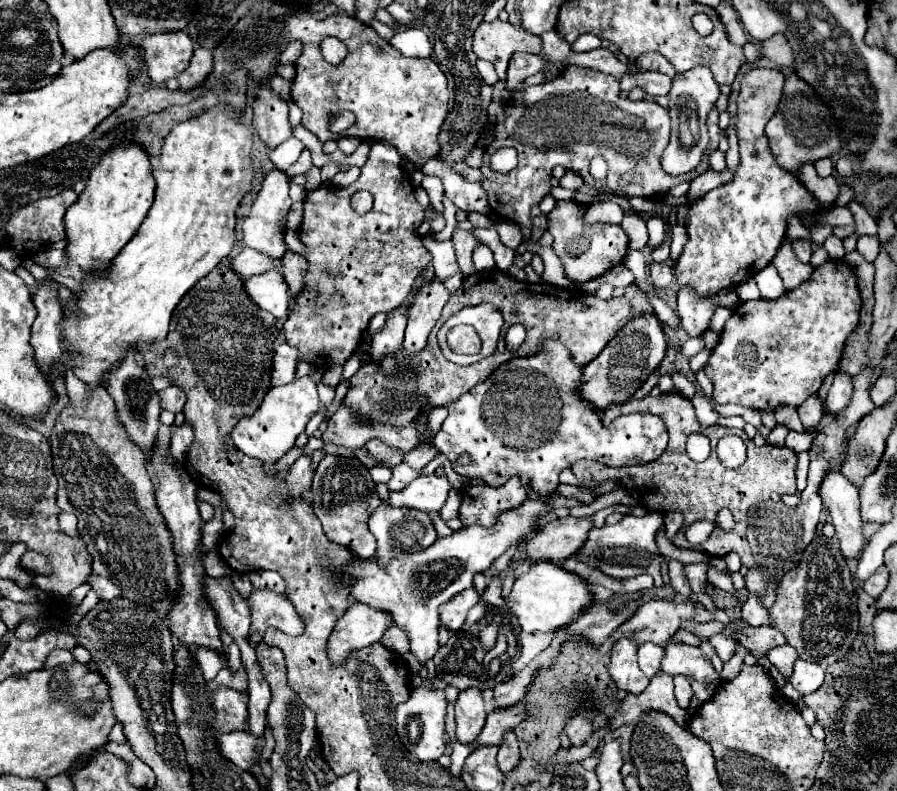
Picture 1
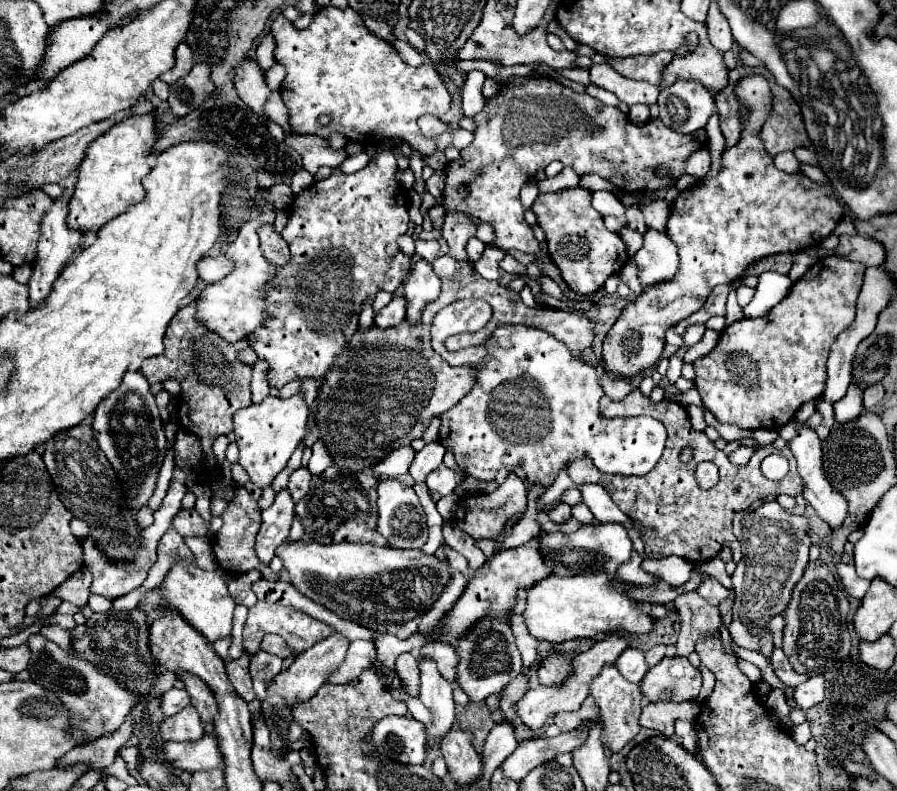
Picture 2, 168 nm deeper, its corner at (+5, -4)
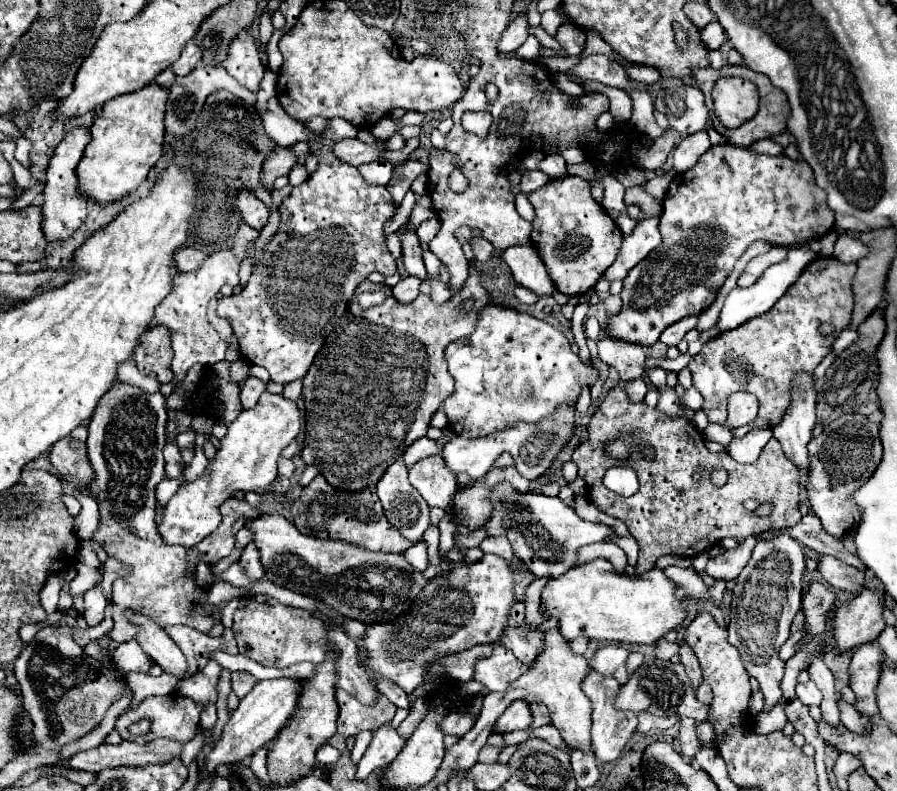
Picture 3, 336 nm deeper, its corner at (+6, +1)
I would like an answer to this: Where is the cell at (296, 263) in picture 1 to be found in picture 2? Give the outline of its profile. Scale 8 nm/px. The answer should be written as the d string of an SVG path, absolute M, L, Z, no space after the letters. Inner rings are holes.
M271 225L259 229L259 237L261 237L261 251L273 267L283 267L289 263L289 257L291 257L289 245L279 233L275 233Z

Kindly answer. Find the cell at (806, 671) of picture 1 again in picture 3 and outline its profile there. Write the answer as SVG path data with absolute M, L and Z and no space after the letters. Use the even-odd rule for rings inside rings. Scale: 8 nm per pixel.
M808 680L806 684L796 684L796 694L806 706L820 706L822 702L822 692L812 680Z

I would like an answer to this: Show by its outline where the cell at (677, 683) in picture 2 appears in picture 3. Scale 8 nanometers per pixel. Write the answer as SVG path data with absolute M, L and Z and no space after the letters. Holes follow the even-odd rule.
M648 658L640 668L636 668L628 682L620 686L620 692L614 702L616 710L632 710L632 712L650 712L656 716L688 716L696 722L708 720L708 706L696 700L694 690L690 688L690 680L682 668L682 664L662 662L656 658Z

